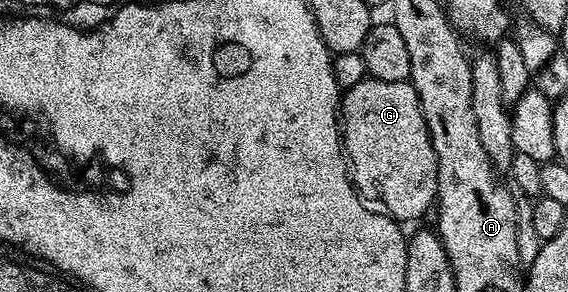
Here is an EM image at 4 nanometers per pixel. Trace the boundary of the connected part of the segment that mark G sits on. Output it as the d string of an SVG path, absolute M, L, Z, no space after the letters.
M366 78L358 82L358 86L347 89L342 96L342 147L350 165L352 185L360 193L361 200L379 206L393 220L416 220L437 203L438 162L420 99L409 81L382 82Z

